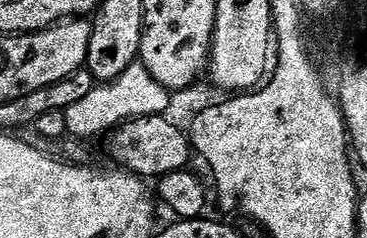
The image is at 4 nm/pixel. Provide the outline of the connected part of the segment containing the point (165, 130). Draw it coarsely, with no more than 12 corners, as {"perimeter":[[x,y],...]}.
{"perimeter":[[169,115],[119,124],[119,169],[161,178],[189,169],[189,135]]}

